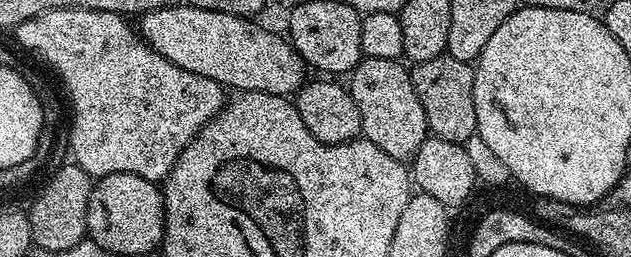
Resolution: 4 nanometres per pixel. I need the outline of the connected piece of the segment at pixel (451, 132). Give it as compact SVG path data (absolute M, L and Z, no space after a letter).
M444 55L437 59L418 62L410 70L410 75L413 91L417 91L417 99L421 99L421 107L425 107L427 128L434 136L449 139L449 143L458 145L476 136L479 124L473 103L475 66L472 62Z

